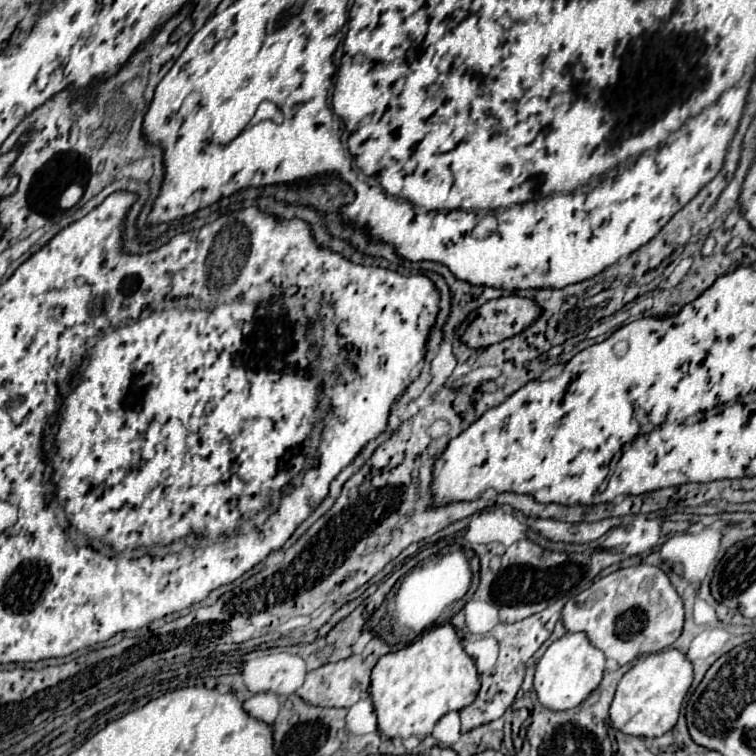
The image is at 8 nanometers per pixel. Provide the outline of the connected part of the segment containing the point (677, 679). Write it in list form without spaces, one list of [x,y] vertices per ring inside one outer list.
[[[667,648],[663,652],[643,656],[637,664],[621,678],[613,704],[611,704],[611,722],[617,730],[641,738],[657,738],[673,730],[687,696],[687,690],[693,682],[693,664],[677,648]]]

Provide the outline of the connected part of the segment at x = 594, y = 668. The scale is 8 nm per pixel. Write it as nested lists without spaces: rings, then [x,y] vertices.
[[[567,632],[555,640],[535,668],[535,692],[539,702],[549,710],[571,710],[577,708],[601,682],[605,670],[605,656],[601,650],[591,646],[583,632]]]

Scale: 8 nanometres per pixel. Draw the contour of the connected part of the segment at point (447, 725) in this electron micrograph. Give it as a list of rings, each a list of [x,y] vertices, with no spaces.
[[[449,712],[449,714],[445,714],[445,716],[437,722],[437,726],[435,726],[435,730],[433,730],[433,738],[435,738],[441,746],[453,746],[453,744],[459,740],[459,736],[461,736],[459,728],[461,728],[459,712]]]

